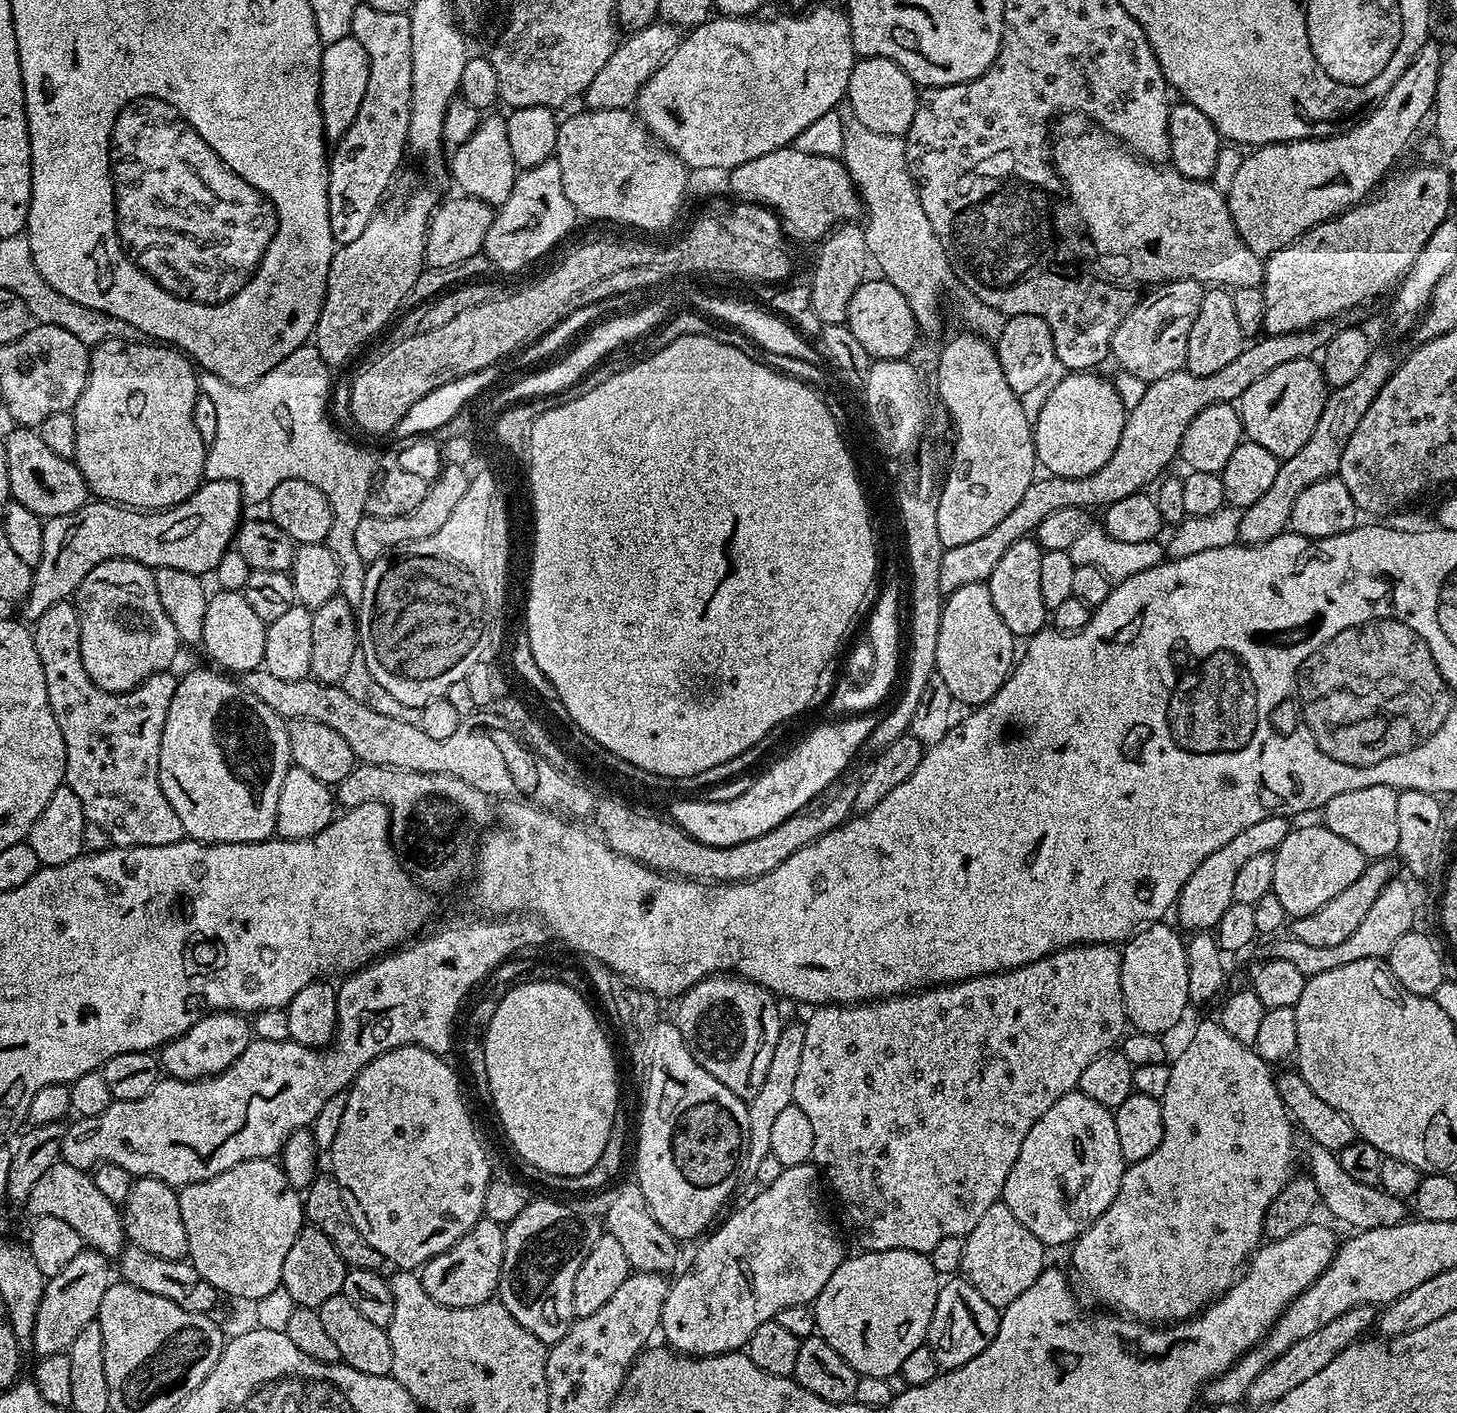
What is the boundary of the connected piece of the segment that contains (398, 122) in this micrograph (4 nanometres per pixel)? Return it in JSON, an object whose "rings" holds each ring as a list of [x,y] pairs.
{"rings":[[[362,2],[354,10],[352,35],[357,36],[370,54],[370,82],[366,82],[366,98],[358,106],[358,115],[350,122],[350,130],[341,140],[335,141],[328,161],[328,205],[330,206],[330,234],[337,245],[349,244],[370,226],[376,213],[381,211],[384,195],[406,157],[408,127],[410,126],[410,96],[412,94],[412,43],[410,42],[410,18],[408,13],[386,14],[386,10],[374,10]]]}

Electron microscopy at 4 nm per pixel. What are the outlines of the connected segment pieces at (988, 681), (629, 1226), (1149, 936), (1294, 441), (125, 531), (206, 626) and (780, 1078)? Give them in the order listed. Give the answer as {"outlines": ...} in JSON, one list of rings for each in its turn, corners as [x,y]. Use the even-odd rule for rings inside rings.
{"outlines":[[[[987,583],[963,584],[958,586],[958,590],[947,593],[942,610],[942,626],[938,626],[936,675],[946,682],[957,705],[979,706],[990,702],[990,698],[994,698],[994,694],[998,694],[998,690],[1007,682],[1017,656],[1017,637],[1006,627],[1006,622],[1002,622],[998,610],[994,610],[994,598],[990,598]]],[[[629,1182],[616,1192],[616,1197],[608,1204],[607,1235],[618,1238],[622,1251],[626,1253],[629,1269],[640,1272],[672,1272],[677,1271],[676,1259],[680,1256],[681,1245],[658,1226],[654,1214],[650,1214],[650,1206],[646,1206],[646,1197],[639,1184]]],[[[1168,922],[1149,924],[1123,945],[1120,954],[1122,998],[1127,1023],[1135,1031],[1163,1037],[1190,1008],[1186,978],[1188,950],[1185,937]]],[[[1315,359],[1286,362],[1270,370],[1270,374],[1258,378],[1258,382],[1254,382],[1254,386],[1240,396],[1238,411],[1244,436],[1270,450],[1277,460],[1288,460],[1298,454],[1298,450],[1306,446],[1306,438],[1314,434],[1314,426],[1318,418],[1322,418],[1329,395],[1330,389],[1324,382],[1324,369]]],[[[205,480],[190,498],[172,508],[137,510],[111,502],[89,502],[69,516],[49,516],[44,520],[42,556],[34,566],[24,612],[34,622],[50,606],[68,600],[82,578],[107,560],[133,560],[153,570],[170,567],[198,577],[215,573],[222,554],[235,541],[244,508],[244,495],[233,480]]],[[[217,591],[209,595],[205,622],[202,625],[202,647],[217,660],[221,669],[232,674],[249,672],[264,663],[266,648],[266,625],[258,614],[254,614],[250,602],[246,602],[243,592]]],[[[785,1023],[778,1034],[778,1042],[774,1042],[774,1055],[770,1058],[770,1067],[766,1069],[766,1078],[758,1094],[747,1101],[748,1117],[750,1118],[750,1138],[748,1152],[744,1155],[743,1171],[754,1178],[758,1174],[758,1165],[762,1158],[770,1152],[770,1138],[774,1135],[774,1121],[782,1115],[782,1110],[792,1104],[794,1098],[794,1081],[798,1078],[798,1070],[802,1063],[802,1046],[806,1043],[806,1030],[803,1023]]]]}

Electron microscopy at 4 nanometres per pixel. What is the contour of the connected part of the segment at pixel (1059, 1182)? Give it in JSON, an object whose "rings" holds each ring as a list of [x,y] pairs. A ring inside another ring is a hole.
{"rings":[[[1079,1090],[1067,1092],[1030,1126],[1030,1134],[1026,1134],[1022,1150],[1018,1150],[1018,1162],[1014,1162],[1010,1178],[1006,1178],[1002,1202],[1010,1206],[1010,1214],[1045,1246],[1068,1246],[1114,1202],[1114,1194],[1118,1194],[1118,1186],[1122,1186],[1125,1167],[1122,1150],[1118,1150],[1118,1126],[1113,1109],[1094,1102],[1094,1098],[1086,1098]]]}

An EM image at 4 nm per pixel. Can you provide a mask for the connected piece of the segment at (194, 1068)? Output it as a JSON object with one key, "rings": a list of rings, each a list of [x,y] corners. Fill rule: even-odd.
{"rings":[[[239,1012],[207,1013],[186,1034],[174,1038],[159,1049],[161,1069],[174,1080],[205,1080],[207,1076],[222,1074],[222,1070],[238,1062],[238,1054],[254,1039],[254,1028]]]}

